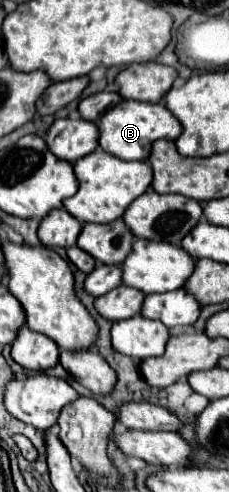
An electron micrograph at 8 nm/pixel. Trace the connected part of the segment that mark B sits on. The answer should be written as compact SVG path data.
M121 101L97 121L97 127L101 149L125 161L147 159L153 141L157 139L175 141L183 131L179 119L175 119L175 115L163 103L143 103L143 101Z

